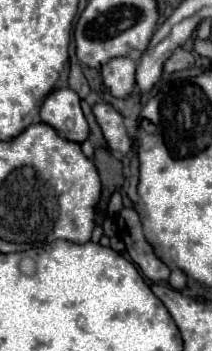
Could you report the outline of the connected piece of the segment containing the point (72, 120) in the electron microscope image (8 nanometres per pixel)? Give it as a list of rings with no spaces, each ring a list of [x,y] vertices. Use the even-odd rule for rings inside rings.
[[[71,89],[53,91],[41,107],[41,121],[51,125],[63,139],[83,143],[89,135],[89,125],[83,117],[79,95]]]

